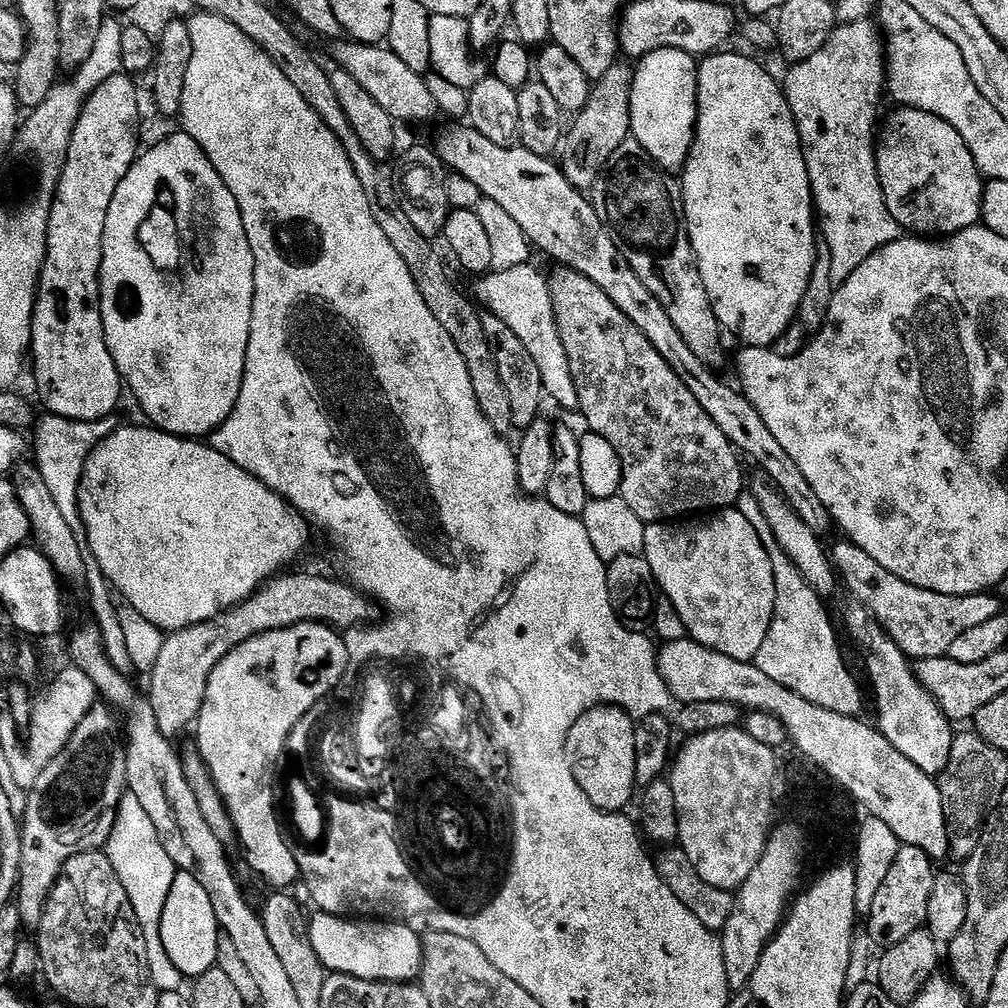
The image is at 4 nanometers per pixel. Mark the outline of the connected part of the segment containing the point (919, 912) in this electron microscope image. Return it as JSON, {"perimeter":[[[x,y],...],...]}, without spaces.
{"perimeter":[[[906,844],[897,850],[897,857],[890,866],[889,874],[883,878],[882,886],[875,895],[873,909],[866,917],[866,934],[877,949],[887,950],[898,946],[902,938],[910,938],[910,934],[921,931],[927,925],[930,894],[937,878],[932,867],[932,857],[918,850],[918,846]]]}

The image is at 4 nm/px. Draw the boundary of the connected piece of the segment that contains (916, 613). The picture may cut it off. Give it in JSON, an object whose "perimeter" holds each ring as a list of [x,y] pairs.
{"perimeter":[[[851,542],[843,543],[836,549],[833,547],[830,552],[830,559],[843,587],[845,584],[852,591],[851,599],[867,608],[913,661],[947,657],[950,646],[954,646],[955,640],[961,634],[966,634],[966,630],[1001,615],[1001,601],[995,595],[947,596],[934,590],[910,586],[910,582],[902,582],[898,574],[890,574],[886,566],[878,566],[878,562],[874,562],[866,550]]]}

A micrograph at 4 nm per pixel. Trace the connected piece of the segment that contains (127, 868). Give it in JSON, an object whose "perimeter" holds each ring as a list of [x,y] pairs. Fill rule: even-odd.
{"perimeter":[[[125,791],[120,808],[116,811],[114,830],[110,834],[106,845],[110,862],[114,866],[114,874],[118,874],[126,894],[130,896],[130,903],[134,906],[134,913],[145,934],[146,950],[149,954],[149,974],[153,978],[154,986],[161,992],[179,992],[186,984],[186,978],[170,962],[166,955],[166,946],[162,946],[162,906],[166,906],[166,897],[170,895],[170,886],[174,886],[177,869],[166,854],[166,846],[162,846],[162,838],[158,838],[158,830],[154,830],[154,822],[150,822],[150,814],[142,810],[142,802],[134,798],[134,794]]]}

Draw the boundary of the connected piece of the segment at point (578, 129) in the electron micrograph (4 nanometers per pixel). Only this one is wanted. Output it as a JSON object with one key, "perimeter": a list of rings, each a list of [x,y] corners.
{"perimeter":[[[617,62],[602,74],[592,85],[592,93],[586,102],[586,106],[580,112],[575,113],[576,120],[567,129],[562,141],[562,147],[558,152],[558,163],[566,182],[570,182],[575,188],[581,190],[595,189],[600,171],[606,166],[610,154],[622,146],[624,140],[629,139],[632,131],[630,122],[630,106],[628,99],[632,93],[632,74],[634,71],[631,63]]]}

